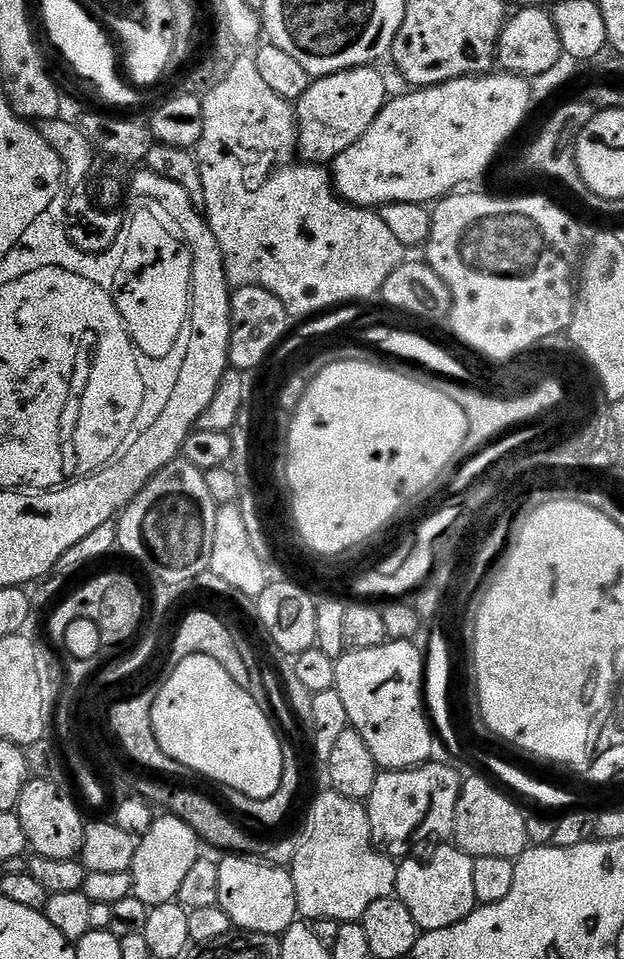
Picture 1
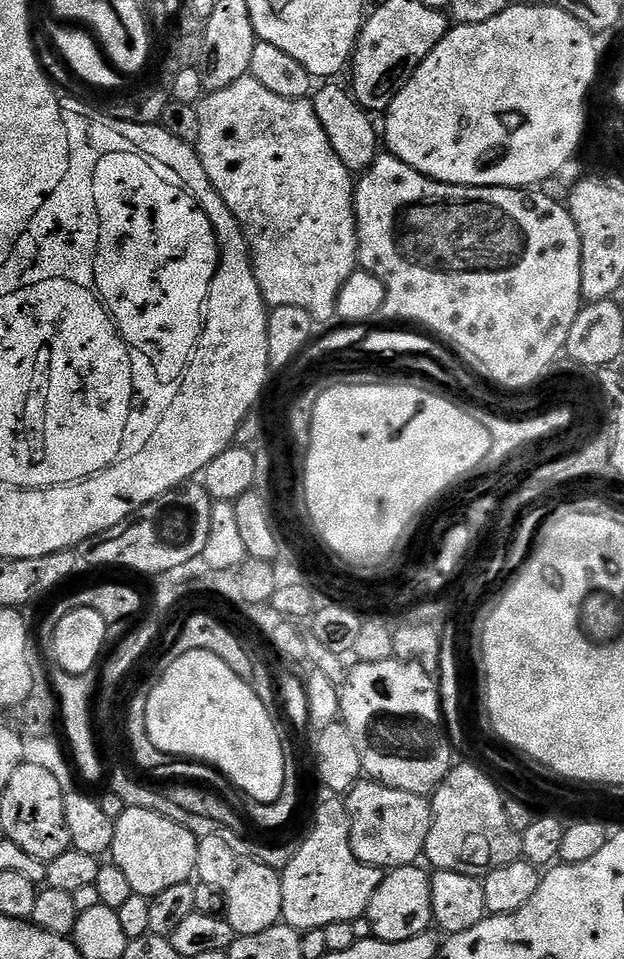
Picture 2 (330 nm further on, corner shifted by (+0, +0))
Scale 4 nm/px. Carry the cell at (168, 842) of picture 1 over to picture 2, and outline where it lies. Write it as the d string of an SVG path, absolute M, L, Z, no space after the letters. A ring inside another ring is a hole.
M125 807L122 818L116 820L110 860L122 870L122 874L126 874L137 896L151 898L162 894L162 890L170 890L170 886L189 883L196 870L197 858L196 836L170 818L148 809Z

